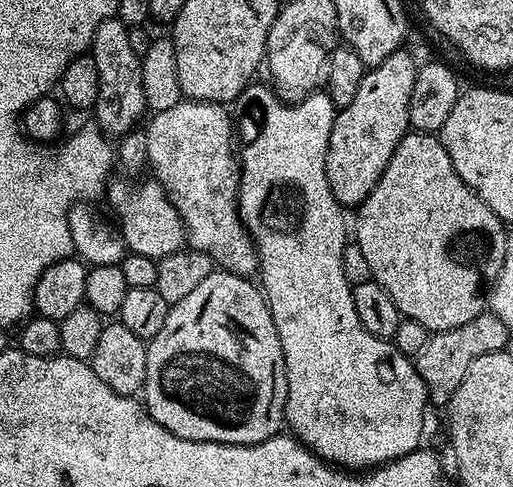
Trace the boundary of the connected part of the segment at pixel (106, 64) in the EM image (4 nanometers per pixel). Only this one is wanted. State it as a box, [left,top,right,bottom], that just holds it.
[90,17,147,137]

